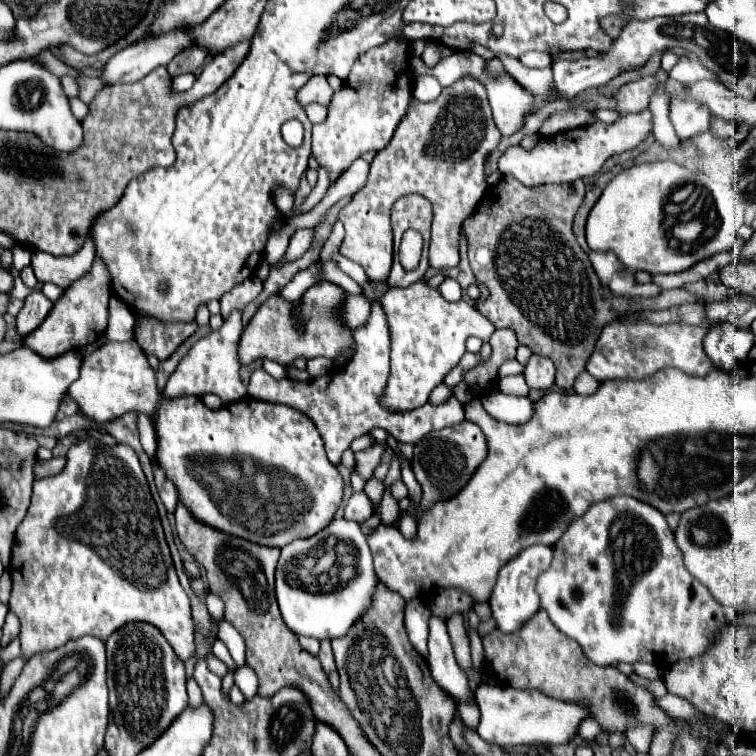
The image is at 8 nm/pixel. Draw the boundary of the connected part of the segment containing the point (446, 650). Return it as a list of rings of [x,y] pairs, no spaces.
[[[430,616],[428,630],[430,630],[430,634],[428,634],[428,650],[430,650],[428,664],[430,664],[432,678],[440,684],[440,688],[444,688],[456,700],[470,700],[472,692],[468,688],[468,678],[464,676],[462,668],[456,664],[456,660],[452,656],[444,618]]]

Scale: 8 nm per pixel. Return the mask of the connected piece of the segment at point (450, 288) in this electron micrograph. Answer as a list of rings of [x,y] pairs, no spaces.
[[[448,278],[440,284],[440,292],[442,292],[442,296],[446,296],[446,300],[460,300],[462,298],[462,288],[452,278]]]

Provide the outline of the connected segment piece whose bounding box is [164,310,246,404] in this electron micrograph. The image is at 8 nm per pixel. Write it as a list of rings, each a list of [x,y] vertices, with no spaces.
[[[232,310],[232,316],[224,318],[224,324],[220,330],[210,330],[204,338],[200,338],[190,352],[182,358],[178,364],[176,372],[170,376],[166,388],[164,388],[164,398],[172,400],[178,396],[204,396],[204,394],[216,394],[222,398],[224,404],[232,404],[236,400],[242,400],[246,396],[246,386],[240,382],[238,370],[240,364],[236,364],[236,342],[240,340],[242,332],[242,312]]]

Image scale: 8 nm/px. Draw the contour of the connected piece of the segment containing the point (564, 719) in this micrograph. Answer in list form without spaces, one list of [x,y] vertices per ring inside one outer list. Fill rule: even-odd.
[[[480,684],[476,690],[476,702],[480,706],[482,718],[478,734],[486,742],[494,742],[500,748],[506,746],[556,746],[568,744],[578,736],[578,728],[584,720],[592,718],[586,704],[572,704],[554,700],[540,690],[518,690],[512,686],[492,686]]]

